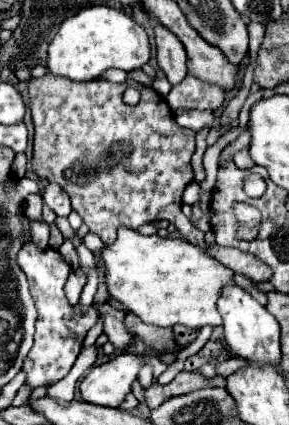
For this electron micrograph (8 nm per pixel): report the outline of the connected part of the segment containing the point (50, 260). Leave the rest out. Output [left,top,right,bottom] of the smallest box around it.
[17,242,99,388]

